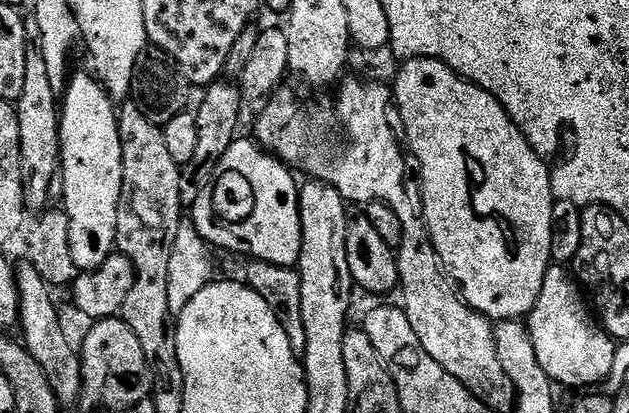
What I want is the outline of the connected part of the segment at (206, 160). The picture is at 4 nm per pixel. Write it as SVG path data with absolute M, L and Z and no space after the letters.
M218 80L205 91L205 98L197 108L196 116L199 124L198 150L195 151L193 161L182 167L180 178L180 198L184 207L191 208L198 202L199 196L209 189L216 177L218 165L223 156L230 150L230 146L237 140L237 128L241 116L243 99L240 87L227 80Z

